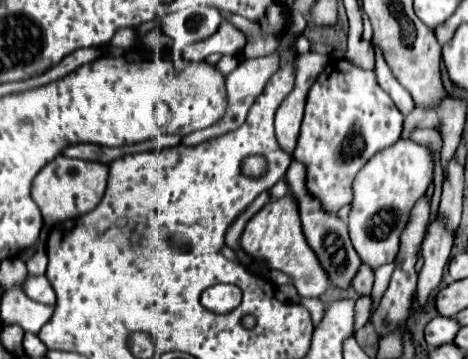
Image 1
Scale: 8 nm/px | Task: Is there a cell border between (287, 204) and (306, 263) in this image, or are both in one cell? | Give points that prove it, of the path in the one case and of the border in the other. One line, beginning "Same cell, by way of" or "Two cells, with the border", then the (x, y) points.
Same cell, by way of (297, 246)

